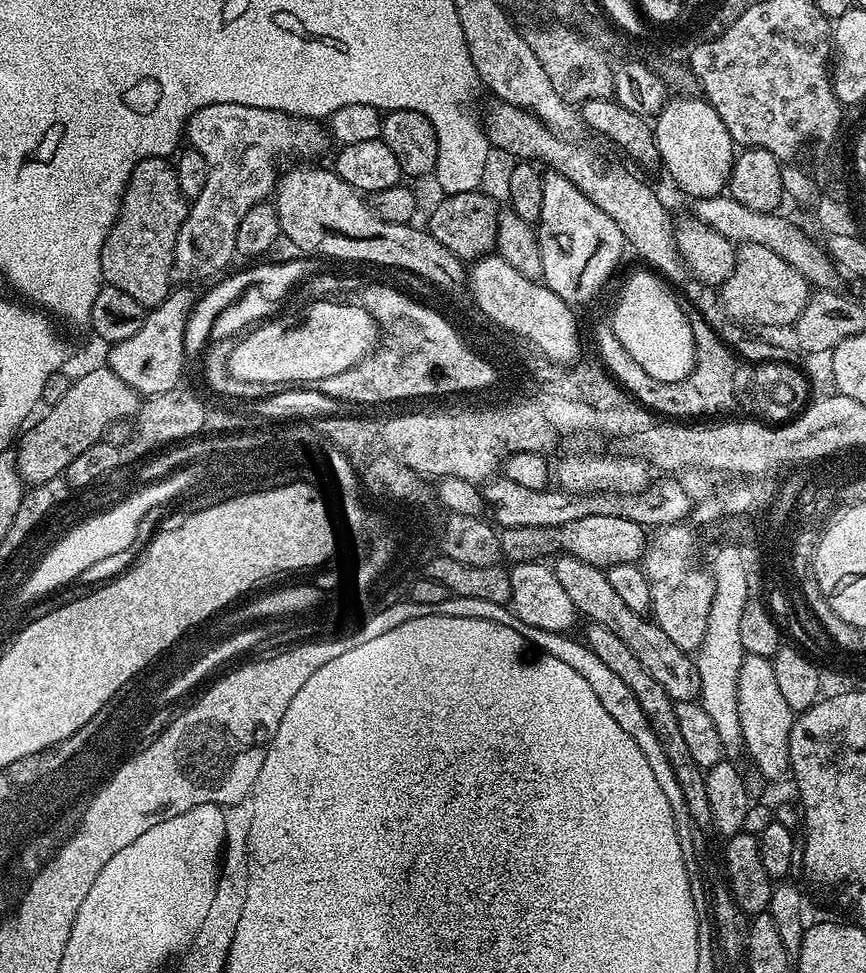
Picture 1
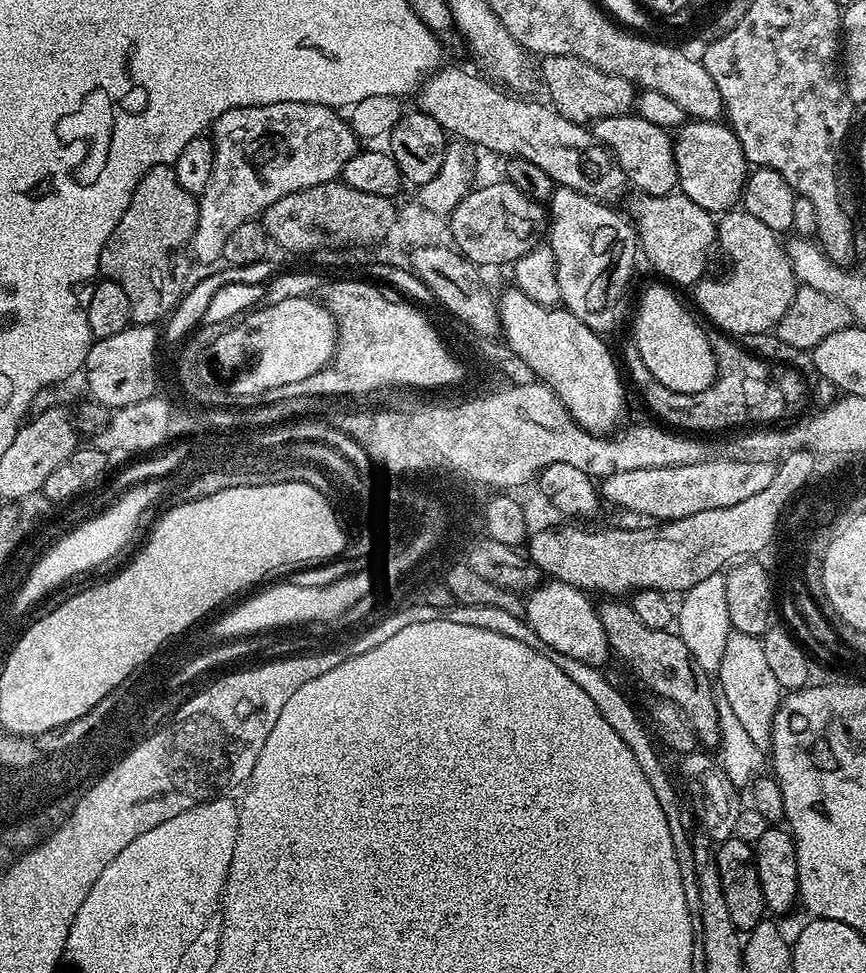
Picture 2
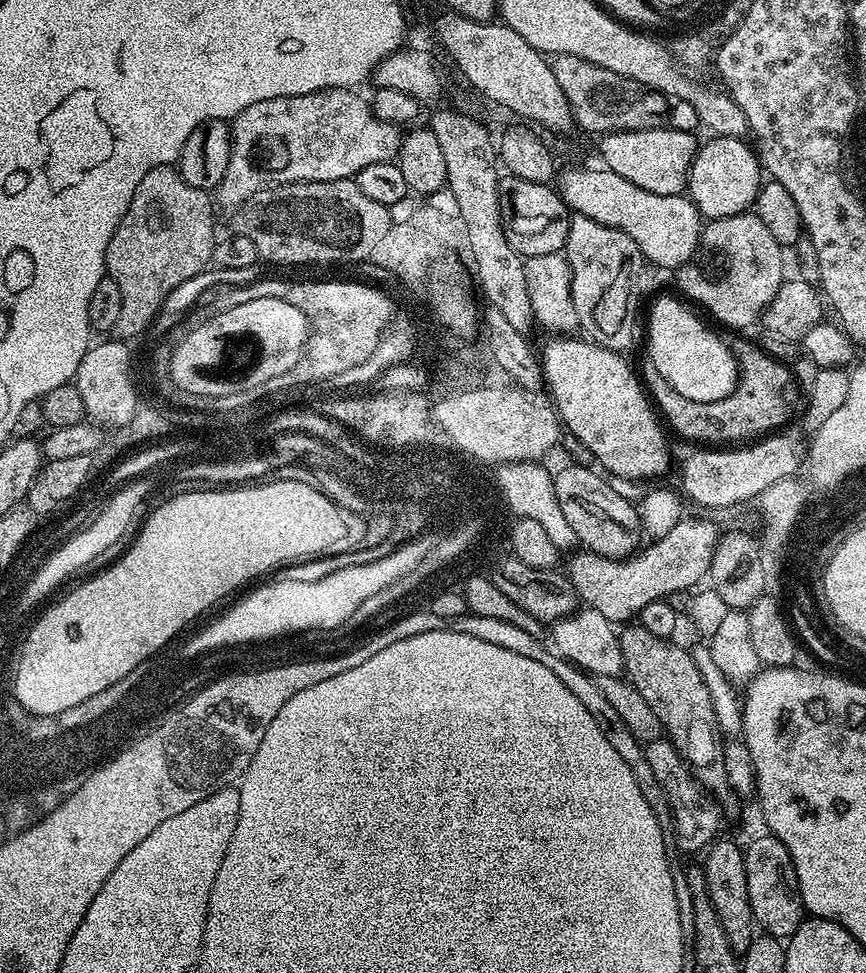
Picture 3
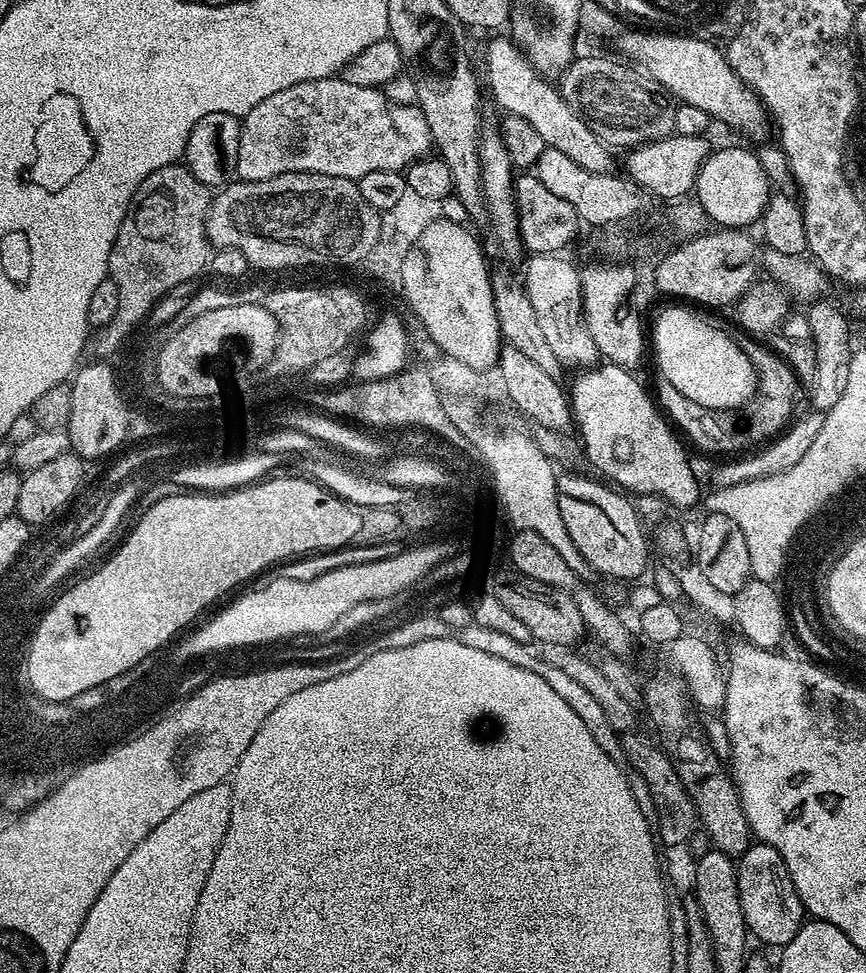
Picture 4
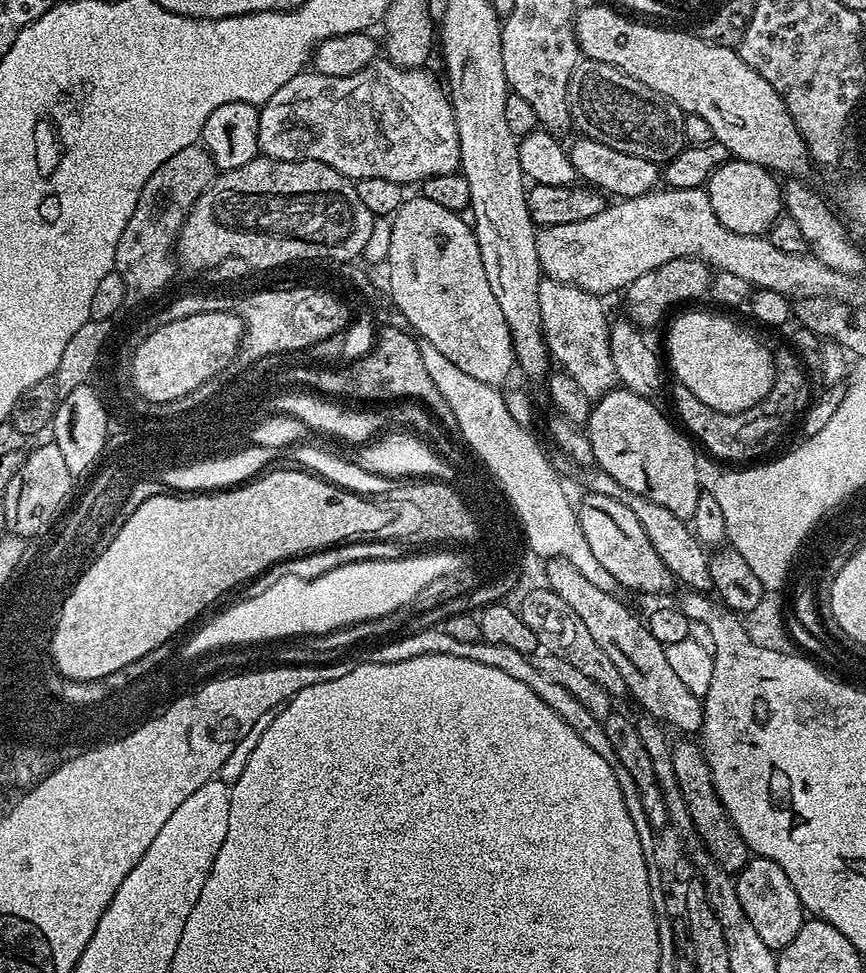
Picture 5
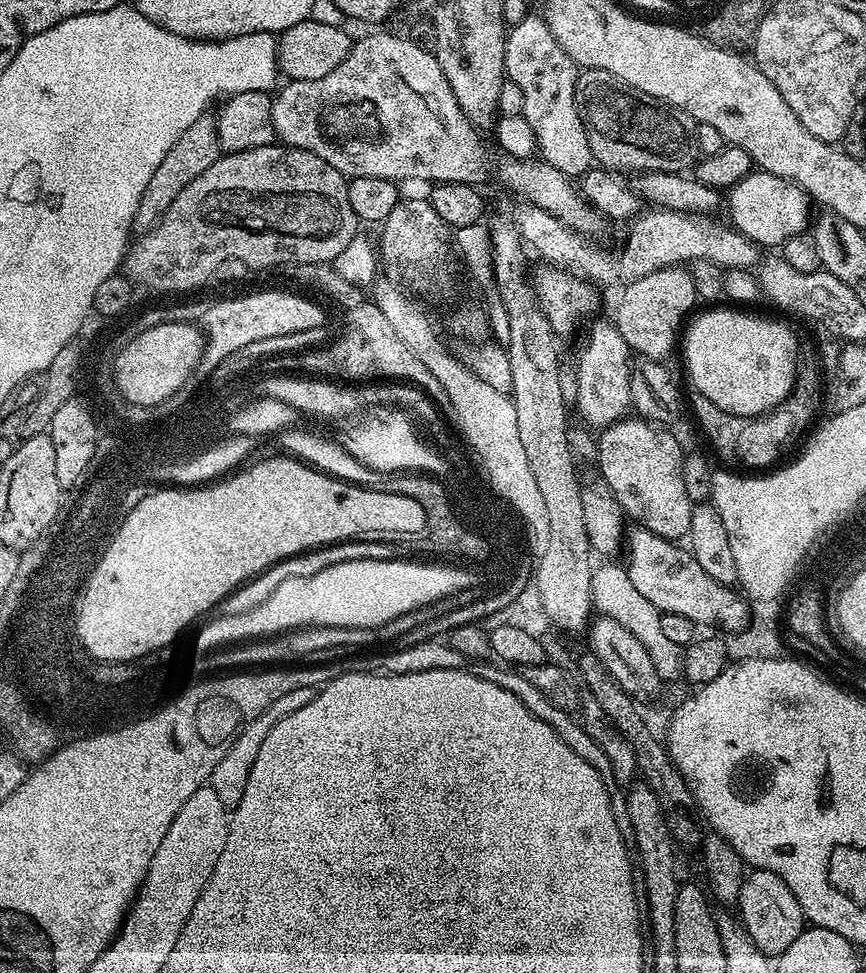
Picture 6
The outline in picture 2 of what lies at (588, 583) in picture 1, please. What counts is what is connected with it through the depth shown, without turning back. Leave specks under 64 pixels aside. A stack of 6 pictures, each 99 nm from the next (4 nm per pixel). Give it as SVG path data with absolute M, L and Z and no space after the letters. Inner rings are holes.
M604 598L598 611L611 651L620 655L632 667L632 672L661 700L669 700L680 708L680 713L692 725L697 741L705 749L716 750L720 746L719 710L713 677L694 660L682 638L672 630L650 630L634 614L631 603L620 598Z

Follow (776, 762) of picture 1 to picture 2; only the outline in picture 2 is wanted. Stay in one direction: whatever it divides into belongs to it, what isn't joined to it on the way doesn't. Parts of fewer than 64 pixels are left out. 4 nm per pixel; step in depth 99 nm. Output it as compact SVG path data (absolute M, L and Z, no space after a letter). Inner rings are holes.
M731 631L716 680L721 697L729 703L747 735L757 747L767 749L771 745L773 718L782 699L782 689L767 664L763 641L756 636Z

